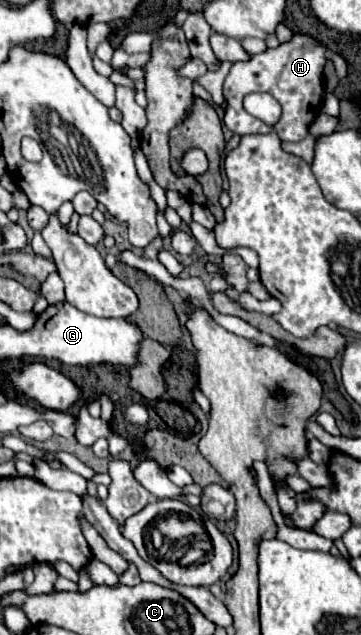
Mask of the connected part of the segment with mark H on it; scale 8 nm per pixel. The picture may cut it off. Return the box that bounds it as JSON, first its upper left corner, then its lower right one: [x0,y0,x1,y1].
[223,34,325,142]

